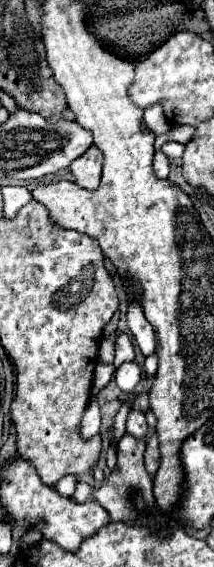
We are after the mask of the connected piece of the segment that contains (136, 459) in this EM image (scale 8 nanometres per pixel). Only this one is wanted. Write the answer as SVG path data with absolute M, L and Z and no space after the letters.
M125 433L123 439L117 443L117 465L111 471L111 475L105 479L105 483L99 489L93 489L87 483L79 483L75 487L75 493L71 495L71 501L83 503L83 501L87 501L87 497L95 497L107 509L107 513L111 515L111 521L123 521L127 525L141 525L141 519L135 515L137 511L133 509L133 499L131 499L133 495L131 495L131 491L137 489L145 497L145 503L149 507L155 507L153 489L151 489L153 479L151 479L151 475L147 473L147 469L143 465L143 453L145 453L145 441L139 441L139 439L131 437L129 433Z

